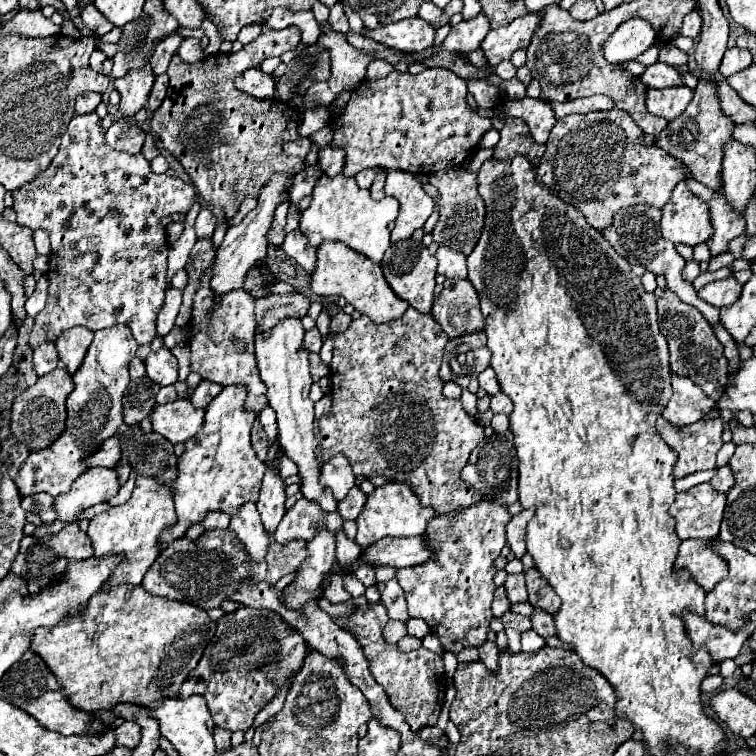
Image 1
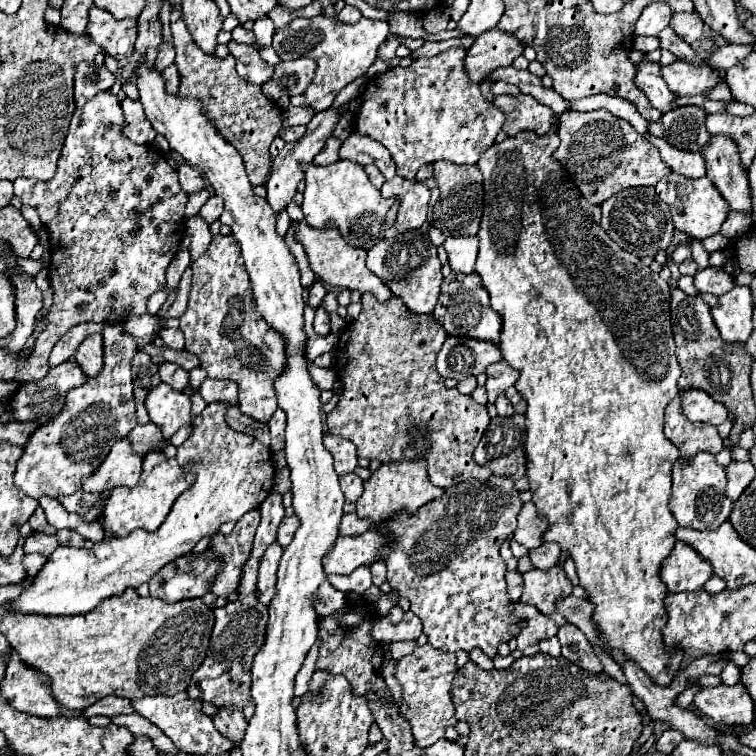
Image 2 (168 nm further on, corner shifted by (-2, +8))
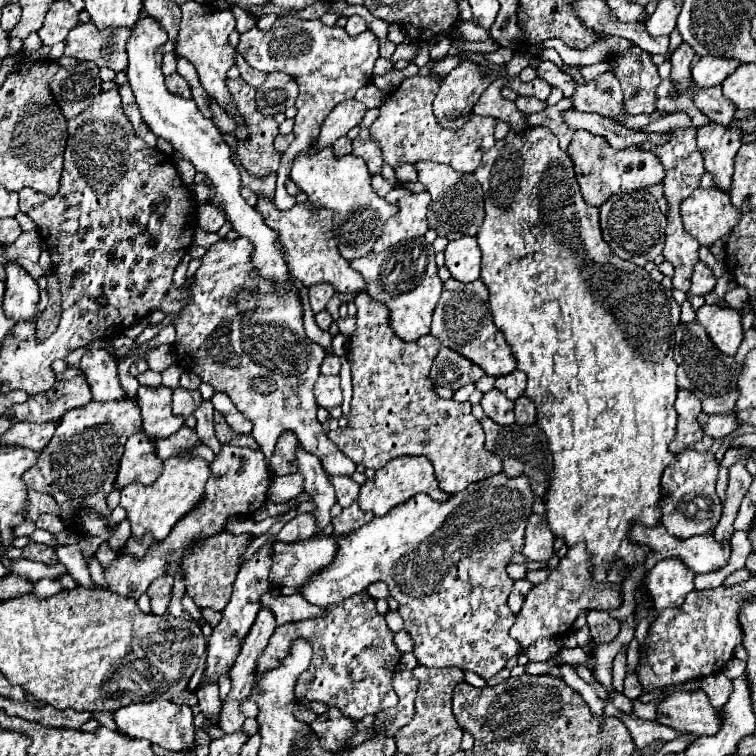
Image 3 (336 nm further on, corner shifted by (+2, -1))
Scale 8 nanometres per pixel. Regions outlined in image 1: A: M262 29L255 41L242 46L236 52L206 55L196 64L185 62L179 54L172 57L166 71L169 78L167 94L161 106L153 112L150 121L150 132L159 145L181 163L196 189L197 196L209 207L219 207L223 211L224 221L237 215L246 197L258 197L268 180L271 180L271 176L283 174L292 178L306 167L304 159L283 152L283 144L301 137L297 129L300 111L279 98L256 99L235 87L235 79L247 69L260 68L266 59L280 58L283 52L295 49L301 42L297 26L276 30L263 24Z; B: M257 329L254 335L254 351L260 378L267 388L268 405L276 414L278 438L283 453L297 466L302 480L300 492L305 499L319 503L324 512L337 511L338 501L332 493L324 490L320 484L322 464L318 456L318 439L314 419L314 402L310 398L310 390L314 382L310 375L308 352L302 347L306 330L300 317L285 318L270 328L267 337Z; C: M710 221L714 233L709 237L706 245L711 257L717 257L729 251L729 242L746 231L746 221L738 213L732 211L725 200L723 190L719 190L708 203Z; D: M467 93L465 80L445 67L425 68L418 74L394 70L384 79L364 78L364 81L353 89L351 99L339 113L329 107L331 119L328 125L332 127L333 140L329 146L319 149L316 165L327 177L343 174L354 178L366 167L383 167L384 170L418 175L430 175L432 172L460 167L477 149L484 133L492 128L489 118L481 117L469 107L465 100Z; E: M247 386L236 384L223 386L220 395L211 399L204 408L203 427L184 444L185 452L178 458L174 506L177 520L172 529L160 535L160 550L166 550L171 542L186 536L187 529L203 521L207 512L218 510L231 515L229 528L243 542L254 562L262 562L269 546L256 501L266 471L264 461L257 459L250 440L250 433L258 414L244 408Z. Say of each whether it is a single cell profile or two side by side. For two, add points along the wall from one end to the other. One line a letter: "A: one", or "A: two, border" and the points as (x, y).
A: one
B: one
C: one
D: two, border (329, 146), (339, 147), (343, 152), (342, 173)
E: two, border (255, 502), (245, 502), (231, 516)

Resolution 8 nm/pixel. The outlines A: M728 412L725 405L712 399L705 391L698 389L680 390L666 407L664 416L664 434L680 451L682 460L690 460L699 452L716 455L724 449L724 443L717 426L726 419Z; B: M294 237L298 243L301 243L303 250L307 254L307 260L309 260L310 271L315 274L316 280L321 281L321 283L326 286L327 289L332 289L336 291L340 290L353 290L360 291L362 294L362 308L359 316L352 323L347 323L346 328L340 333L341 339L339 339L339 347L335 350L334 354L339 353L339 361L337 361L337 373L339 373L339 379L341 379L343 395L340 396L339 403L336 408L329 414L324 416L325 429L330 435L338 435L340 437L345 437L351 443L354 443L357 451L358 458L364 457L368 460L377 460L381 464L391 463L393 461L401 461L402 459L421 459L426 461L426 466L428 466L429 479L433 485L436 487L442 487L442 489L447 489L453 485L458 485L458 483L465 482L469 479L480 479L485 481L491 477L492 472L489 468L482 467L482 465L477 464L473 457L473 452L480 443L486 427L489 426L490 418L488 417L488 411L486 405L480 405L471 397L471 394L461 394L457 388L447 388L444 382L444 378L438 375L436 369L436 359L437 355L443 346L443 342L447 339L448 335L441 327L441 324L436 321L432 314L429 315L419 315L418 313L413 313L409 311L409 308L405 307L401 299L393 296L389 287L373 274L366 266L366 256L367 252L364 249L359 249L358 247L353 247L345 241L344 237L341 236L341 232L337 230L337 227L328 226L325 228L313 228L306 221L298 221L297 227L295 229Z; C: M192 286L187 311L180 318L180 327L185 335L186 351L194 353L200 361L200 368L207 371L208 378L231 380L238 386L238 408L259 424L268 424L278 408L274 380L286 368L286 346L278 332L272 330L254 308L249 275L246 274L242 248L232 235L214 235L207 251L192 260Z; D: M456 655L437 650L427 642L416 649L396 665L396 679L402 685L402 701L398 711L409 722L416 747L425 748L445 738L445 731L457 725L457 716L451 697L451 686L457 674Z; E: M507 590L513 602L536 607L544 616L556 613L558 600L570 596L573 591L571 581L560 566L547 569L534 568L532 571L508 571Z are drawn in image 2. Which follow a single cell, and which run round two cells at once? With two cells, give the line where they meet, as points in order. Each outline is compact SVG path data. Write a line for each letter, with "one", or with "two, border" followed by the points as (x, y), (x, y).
A: two, border (681, 393), (681, 410), (687, 418), (693, 421), (709, 422), (716, 426)
B: two, border (361, 293), (367, 291), (381, 302), (385, 302), (392, 296)
C: one
D: one
E: two, border (522, 573), (523, 582), (521, 584), (520, 601)

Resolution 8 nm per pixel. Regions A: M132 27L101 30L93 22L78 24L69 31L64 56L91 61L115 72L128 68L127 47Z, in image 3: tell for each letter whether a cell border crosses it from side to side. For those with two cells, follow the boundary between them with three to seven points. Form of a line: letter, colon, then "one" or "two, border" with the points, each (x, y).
A: one

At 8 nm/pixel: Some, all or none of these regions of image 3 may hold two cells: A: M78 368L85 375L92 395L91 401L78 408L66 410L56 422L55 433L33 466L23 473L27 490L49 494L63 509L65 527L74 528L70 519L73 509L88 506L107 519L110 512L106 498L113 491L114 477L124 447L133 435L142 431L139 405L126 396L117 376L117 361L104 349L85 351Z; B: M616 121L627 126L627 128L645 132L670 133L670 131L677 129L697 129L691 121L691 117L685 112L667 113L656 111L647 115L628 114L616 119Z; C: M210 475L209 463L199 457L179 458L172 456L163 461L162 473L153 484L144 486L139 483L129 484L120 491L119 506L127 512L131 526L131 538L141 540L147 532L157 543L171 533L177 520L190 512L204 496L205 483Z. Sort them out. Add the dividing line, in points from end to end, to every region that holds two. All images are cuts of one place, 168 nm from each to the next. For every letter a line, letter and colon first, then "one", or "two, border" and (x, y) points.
A: two, border (126, 396), (105, 401), (91, 399)
B: two, border (668, 113), (665, 117), (651, 121), (641, 129)
C: one

